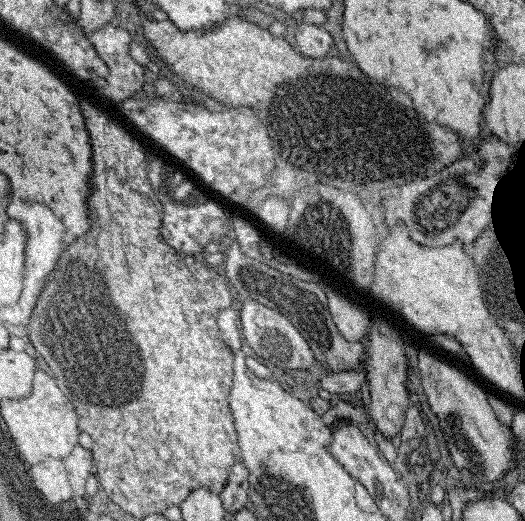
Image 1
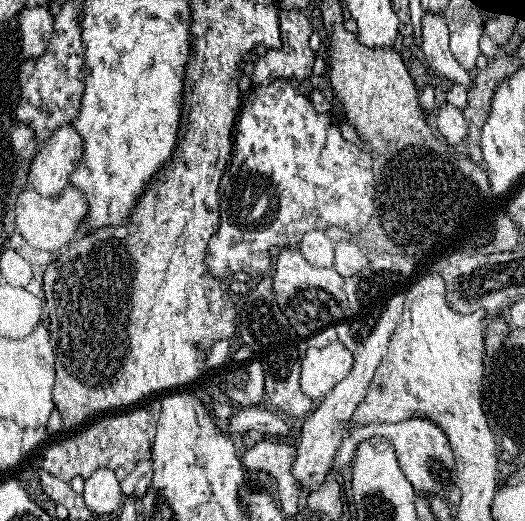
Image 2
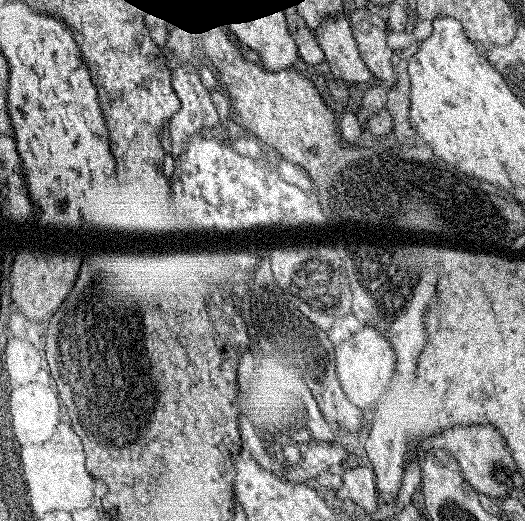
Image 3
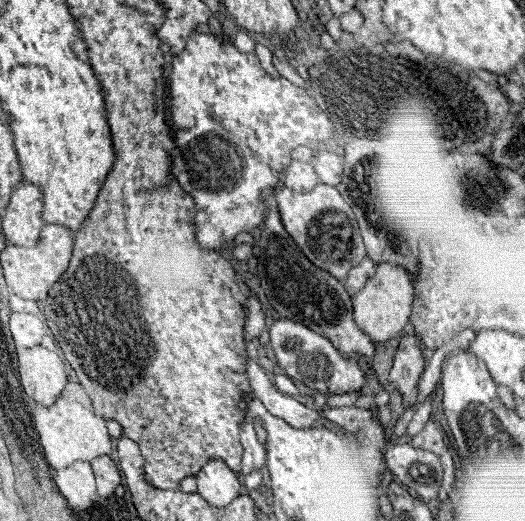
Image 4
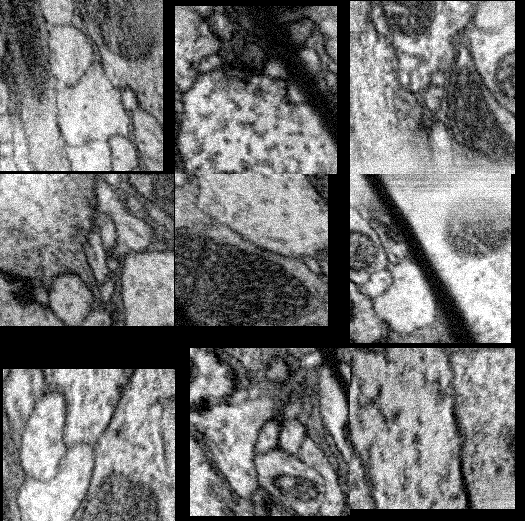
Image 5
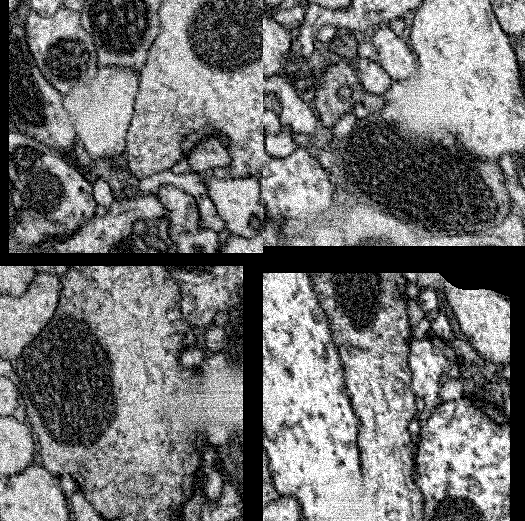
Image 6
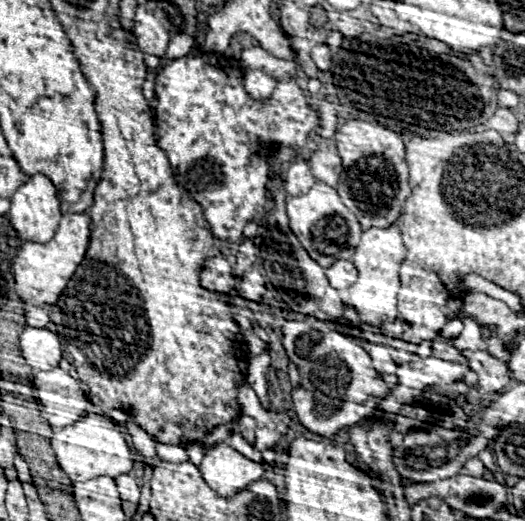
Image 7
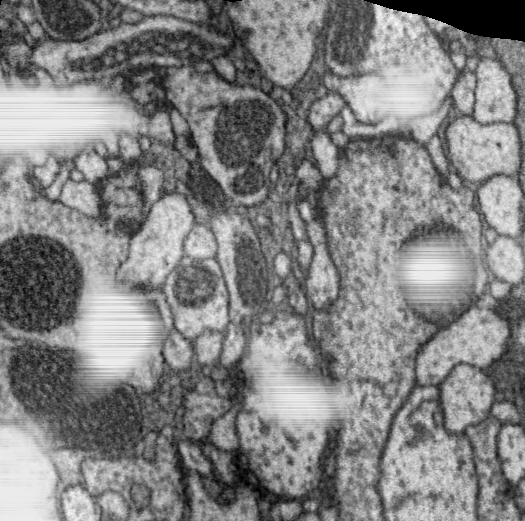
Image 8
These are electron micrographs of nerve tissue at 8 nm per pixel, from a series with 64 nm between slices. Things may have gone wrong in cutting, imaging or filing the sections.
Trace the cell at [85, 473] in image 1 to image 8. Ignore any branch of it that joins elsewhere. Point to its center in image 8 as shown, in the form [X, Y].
[462, 94]

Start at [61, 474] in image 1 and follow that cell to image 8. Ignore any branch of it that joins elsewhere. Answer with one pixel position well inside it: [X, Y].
[495, 100]

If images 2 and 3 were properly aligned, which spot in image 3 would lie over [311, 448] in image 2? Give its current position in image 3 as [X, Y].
[383, 473]

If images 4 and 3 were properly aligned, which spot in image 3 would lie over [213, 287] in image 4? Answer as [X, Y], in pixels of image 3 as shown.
[214, 323]

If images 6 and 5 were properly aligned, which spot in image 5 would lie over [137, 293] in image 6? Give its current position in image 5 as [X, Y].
[359, 66]

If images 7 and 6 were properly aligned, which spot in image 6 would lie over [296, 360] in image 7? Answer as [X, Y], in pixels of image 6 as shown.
[15, 176]

